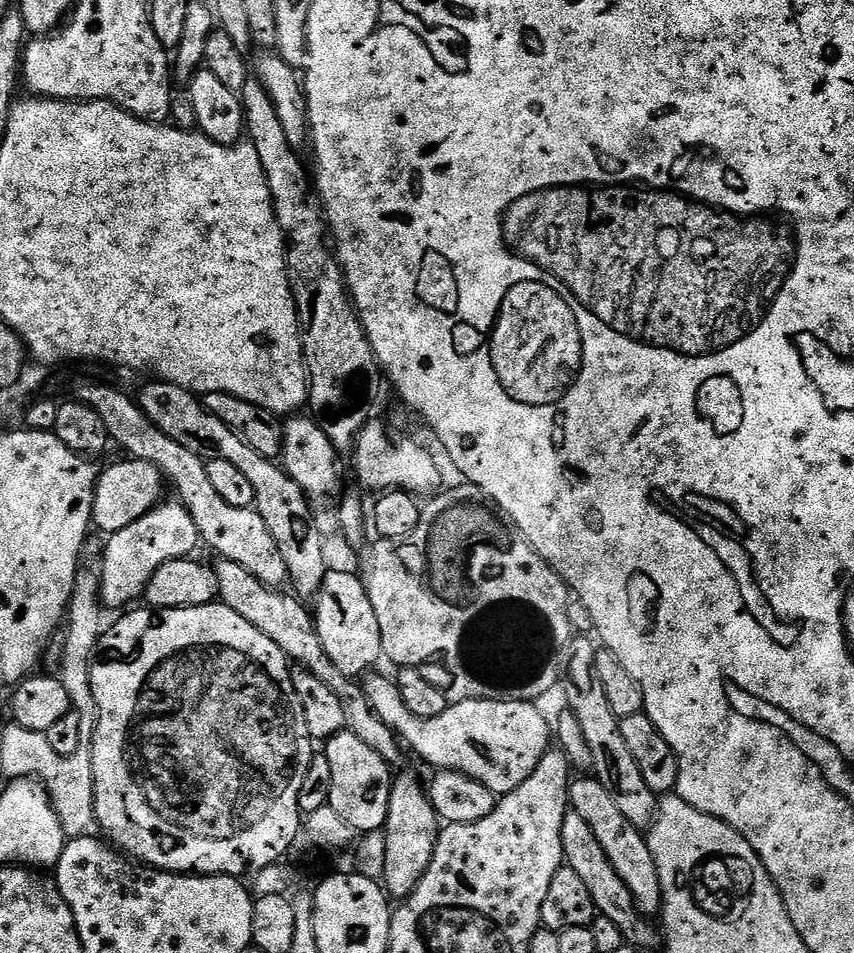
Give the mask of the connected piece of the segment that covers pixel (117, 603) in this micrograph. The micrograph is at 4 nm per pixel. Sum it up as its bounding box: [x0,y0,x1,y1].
[99,502,201,610]

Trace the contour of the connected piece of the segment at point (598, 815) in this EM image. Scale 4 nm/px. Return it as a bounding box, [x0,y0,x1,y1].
[568,778,662,918]

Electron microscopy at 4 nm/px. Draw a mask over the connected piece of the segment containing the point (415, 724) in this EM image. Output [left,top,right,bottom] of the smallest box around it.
[362,670,550,797]

